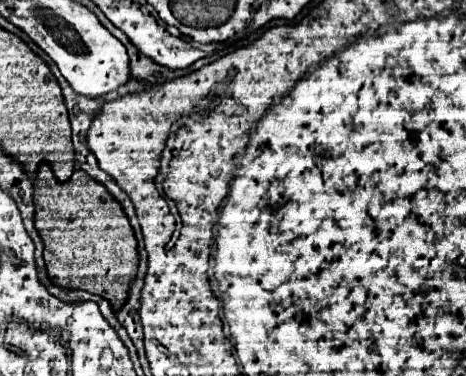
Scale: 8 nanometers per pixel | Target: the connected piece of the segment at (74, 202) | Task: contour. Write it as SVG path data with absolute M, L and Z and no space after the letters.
M42 162L34 178L34 206L36 206L34 224L44 242L44 260L52 282L64 288L80 288L98 294L106 298L114 310L118 310L128 298L130 282L136 276L136 268L138 268L136 238L122 210L122 204L118 204L118 200L114 200L114 196L110 196L110 192L106 192L102 184L90 180L90 176L82 172L82 168L76 168L70 180L60 182L52 174L52 168Z

